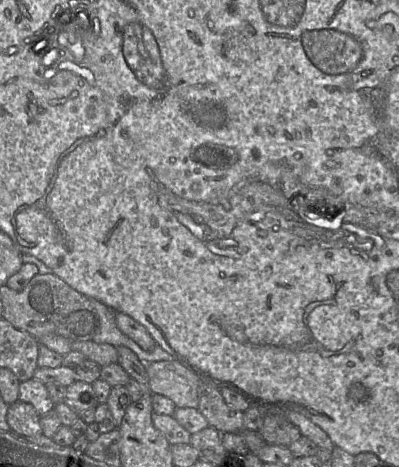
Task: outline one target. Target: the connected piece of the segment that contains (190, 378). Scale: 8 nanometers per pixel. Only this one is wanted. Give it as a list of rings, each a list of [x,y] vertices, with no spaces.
[[[177,360],[147,363],[153,394],[171,399],[177,408],[198,408],[202,379]]]

